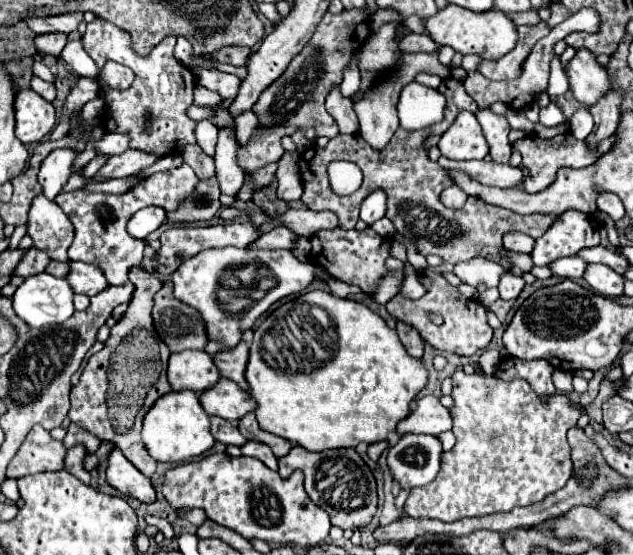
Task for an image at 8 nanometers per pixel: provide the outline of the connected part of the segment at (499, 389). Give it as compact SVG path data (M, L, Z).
M456 369L452 375L452 399L454 407L450 409L454 421L456 445L452 451L442 453L442 467L436 479L424 487L412 489L404 513L414 519L438 519L438 521L458 521L464 517L482 517L498 511L510 511L514 507L532 505L544 495L550 495L564 487L572 477L570 445L566 433L576 425L582 415L580 409L570 405L570 399L564 395L552 395L548 403L542 403L532 387L522 381L502 381L494 375L472 373L466 375L462 369Z

